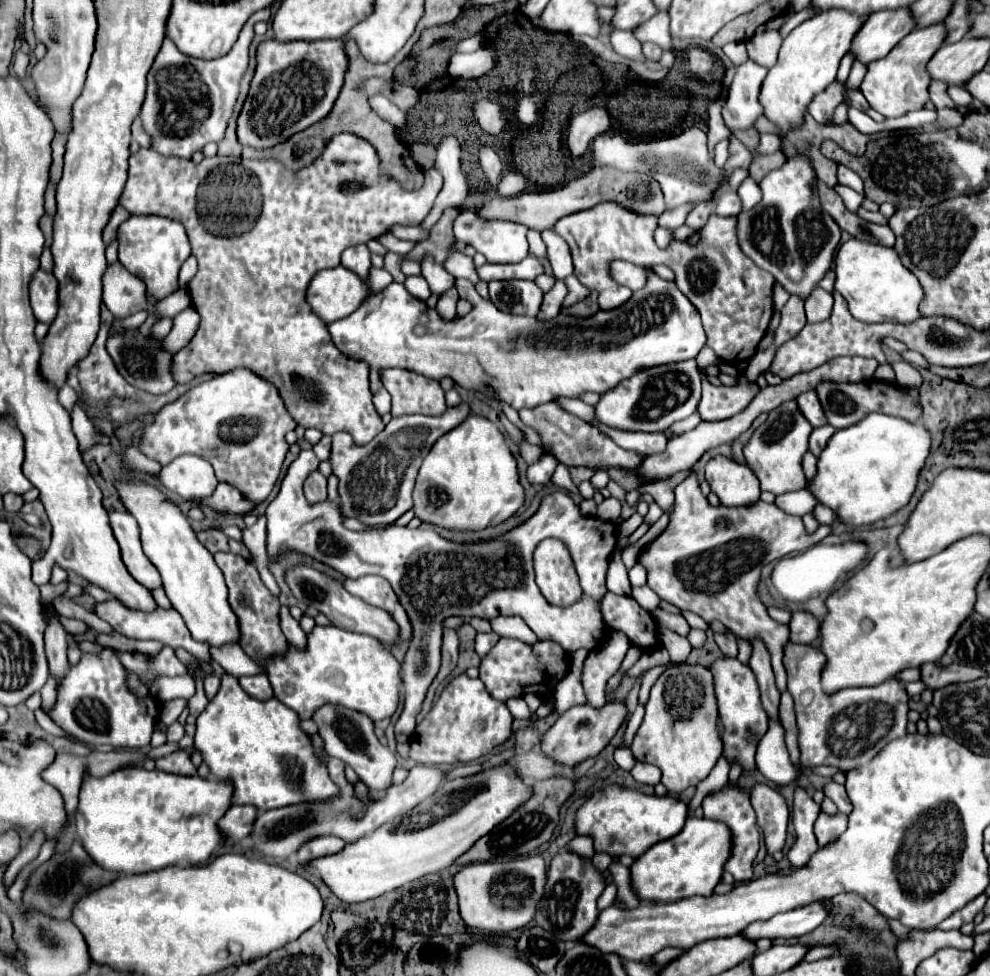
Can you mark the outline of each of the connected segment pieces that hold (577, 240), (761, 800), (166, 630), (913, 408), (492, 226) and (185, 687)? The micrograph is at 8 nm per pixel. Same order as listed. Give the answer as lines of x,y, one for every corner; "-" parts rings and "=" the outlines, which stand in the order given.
599,203
591,209
559,219
553,229
565,229
569,233
567,235
561,231
559,235
567,241
571,249
575,277
589,289
599,291
601,309
617,309
631,297
631,291
629,287
623,287
611,279
609,265
615,259
623,259
641,267
653,267
661,263
661,249
653,241
655,227
657,227
657,217
653,215
635,215
619,207
617,203
=
757,783
751,789
751,805
757,813
757,825
765,833
765,845
767,853
781,851
785,845
787,835
787,821
789,821
789,809
785,797
771,789
765,783
=
105,601
105,603
97,603
95,605
95,613
105,619
115,631
119,631
121,635
129,637
129,639
153,639
153,641
161,641
163,645
167,647
183,647
187,649
191,655
199,657
201,661
209,661
209,643
199,643
191,637
191,633
187,631
181,615
175,611
175,609
161,609
157,607
155,611
151,613
145,613
145,611
135,611
135,609
129,609
125,605
121,605
119,601
=
871,379
867,383
821,383
815,387
819,401
823,405
823,411
827,415
827,423
835,429
845,429
855,423
859,423
869,413
885,413
893,417
901,417
905,421
919,421
921,407
919,407
919,393
917,389
909,389
909,393
903,393
897,385
887,385
877,379
=
461,211
461,215
453,223
454,236
467,245
471,245
477,253
485,255
489,263
519,263
527,257
527,227
511,221
487,221
479,219
477,211
=
157,677
151,685
151,693
161,701
171,699
191,699
195,695
195,679
193,677

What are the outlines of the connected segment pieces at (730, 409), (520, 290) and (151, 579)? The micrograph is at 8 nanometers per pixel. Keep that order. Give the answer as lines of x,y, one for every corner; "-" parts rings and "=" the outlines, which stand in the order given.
739,377
737,387
715,387
703,379
703,397
697,409
701,421
723,421
741,413
757,391
759,387
749,383
745,377
=
491,281
489,297
503,313
535,317
541,307
543,291
533,281
=
107,509
107,513
109,513
109,523
113,529
113,535
121,549
121,559
123,559
127,571
131,573
131,577
137,579
147,589
161,587
159,571
155,569
155,565
149,563
149,559
145,557
145,553
141,549
139,527
137,527
135,519
125,511

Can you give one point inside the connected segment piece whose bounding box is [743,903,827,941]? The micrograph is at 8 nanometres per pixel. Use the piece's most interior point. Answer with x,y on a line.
795,923

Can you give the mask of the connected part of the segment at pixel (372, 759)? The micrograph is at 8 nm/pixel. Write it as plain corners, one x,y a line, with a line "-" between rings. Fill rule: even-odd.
325,705
321,709
317,709
317,713
313,715
313,721
319,727
319,735
325,741
325,751
331,757
337,757
341,761
345,761
347,765
351,765
355,769
355,773
359,775
359,779
363,783
367,783
369,789
373,791
387,791
393,785
393,769
397,765
397,757
389,747
383,747
379,743
379,739
373,733
373,721
357,711
349,711
345,707
333,707
333,705

